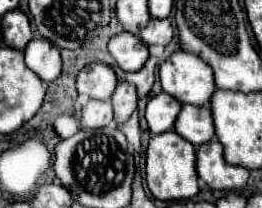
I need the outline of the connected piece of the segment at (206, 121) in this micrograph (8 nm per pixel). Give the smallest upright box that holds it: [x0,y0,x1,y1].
[175,105,215,145]

